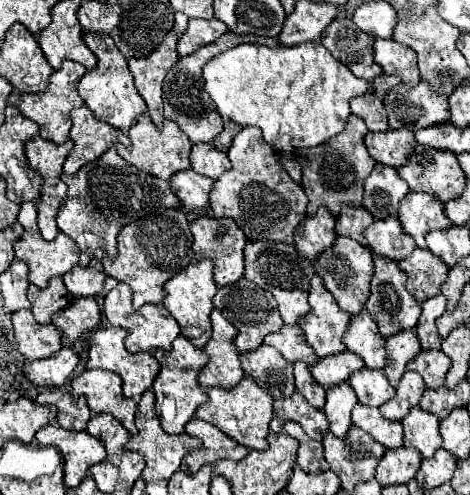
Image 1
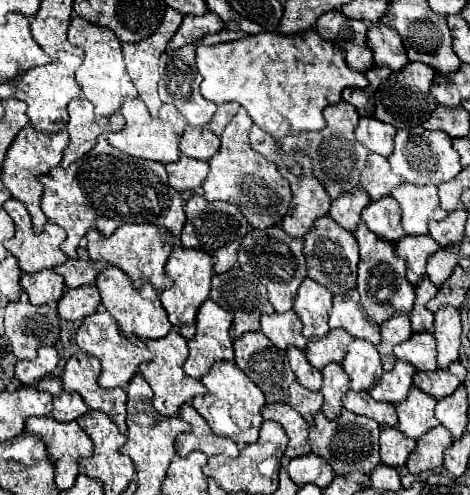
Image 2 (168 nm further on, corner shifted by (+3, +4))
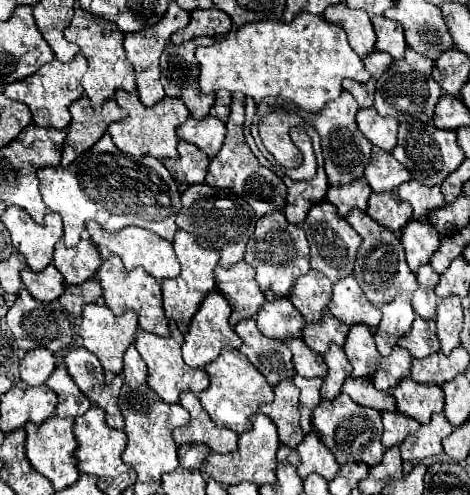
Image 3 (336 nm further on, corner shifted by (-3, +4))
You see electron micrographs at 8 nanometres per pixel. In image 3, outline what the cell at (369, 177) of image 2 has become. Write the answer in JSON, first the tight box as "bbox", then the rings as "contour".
{"bbox":[364,147,412,193],"contour":[[[372,147],[372,155],[370,155],[370,163],[364,169],[364,177],[370,183],[370,187],[376,193],[382,191],[392,191],[396,189],[400,183],[410,181],[412,177],[408,175],[408,169],[398,163],[392,153],[388,151],[380,151],[378,147]]]}

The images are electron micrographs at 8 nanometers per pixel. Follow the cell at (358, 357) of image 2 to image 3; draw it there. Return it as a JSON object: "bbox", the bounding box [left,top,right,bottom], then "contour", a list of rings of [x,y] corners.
{"bbox":[342,323,380,379],"contour":[[[354,323],[348,331],[348,339],[342,349],[354,367],[352,377],[370,379],[376,369],[376,363],[380,359],[380,353],[376,349],[370,327],[364,327],[364,323]]]}

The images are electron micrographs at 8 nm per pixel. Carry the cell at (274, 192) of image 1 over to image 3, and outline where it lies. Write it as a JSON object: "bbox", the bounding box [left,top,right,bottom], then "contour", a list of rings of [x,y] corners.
{"bbox":[206,93,286,217],"contour":[[[232,93],[232,103],[230,103],[230,115],[226,123],[226,141],[216,157],[210,159],[208,173],[206,173],[206,183],[212,187],[226,187],[238,193],[242,199],[246,199],[252,209],[256,211],[258,217],[270,213],[270,211],[280,211],[284,207],[284,195],[286,187],[280,181],[278,175],[272,171],[264,169],[258,159],[252,155],[250,147],[246,145],[246,139],[242,135],[242,123],[244,123],[244,95]]]}

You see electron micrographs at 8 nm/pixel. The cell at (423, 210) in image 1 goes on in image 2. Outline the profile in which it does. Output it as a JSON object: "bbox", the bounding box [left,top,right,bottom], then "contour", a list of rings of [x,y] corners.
{"bbox":[392,183,448,235],"contour":[[[402,183],[400,187],[394,187],[392,197],[400,203],[402,227],[408,235],[428,235],[428,223],[448,215],[440,207],[436,185]]]}

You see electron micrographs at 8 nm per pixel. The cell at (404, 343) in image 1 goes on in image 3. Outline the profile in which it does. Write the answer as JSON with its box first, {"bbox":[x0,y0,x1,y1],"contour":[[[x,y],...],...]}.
{"bbox":[374,295,416,357],"contour":[[[406,295],[392,299],[392,303],[386,303],[384,307],[380,307],[380,311],[382,311],[382,321],[374,331],[374,339],[376,339],[378,351],[386,357],[390,355],[398,339],[410,331],[416,315]]]}

